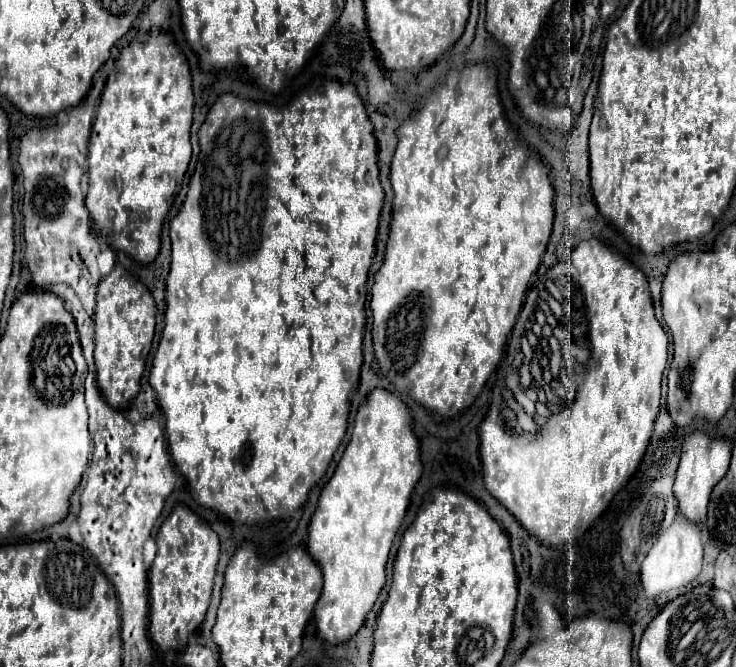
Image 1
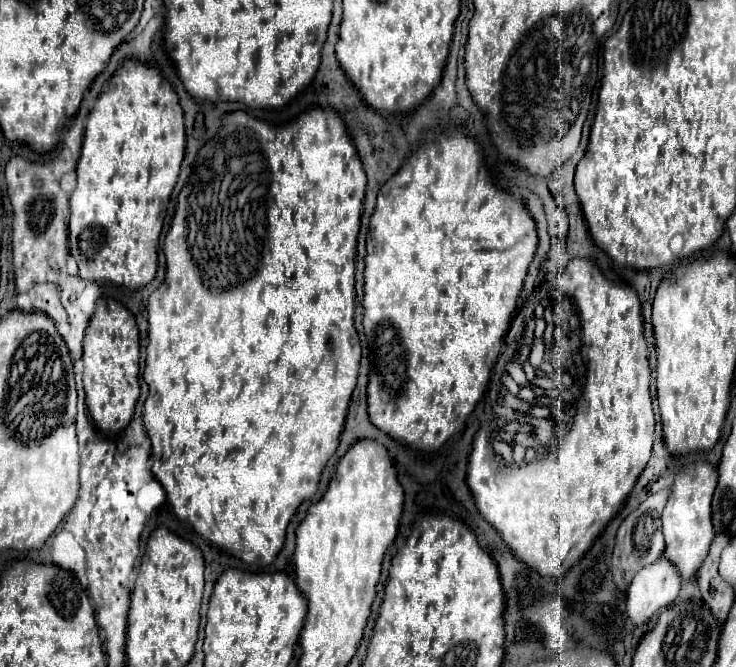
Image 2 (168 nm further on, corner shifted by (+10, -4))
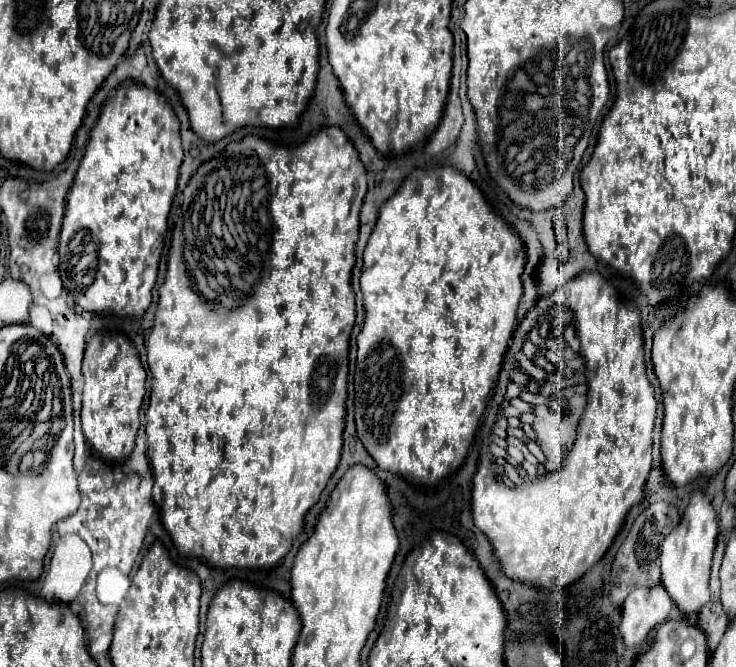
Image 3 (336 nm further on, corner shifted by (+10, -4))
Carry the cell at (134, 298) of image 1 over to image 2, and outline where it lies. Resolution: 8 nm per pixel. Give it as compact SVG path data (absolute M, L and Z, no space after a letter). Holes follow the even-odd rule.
M113 299L97 301L83 341L83 363L83 387L89 415L101 431L117 435L129 425L139 397L139 331L133 313L123 303Z

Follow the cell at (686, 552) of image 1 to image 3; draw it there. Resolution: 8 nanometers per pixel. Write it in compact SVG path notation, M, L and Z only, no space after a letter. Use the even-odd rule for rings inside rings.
M663 585L651 589L635 589L629 593L621 607L621 627L619 633L627 647L643 645L649 633L667 621L667 615L673 607Z

